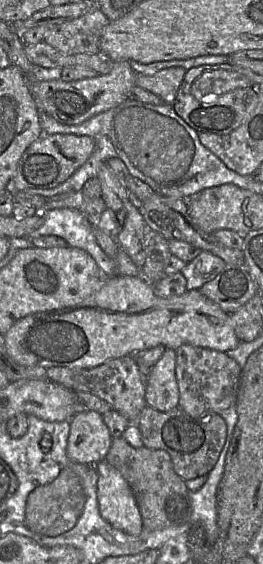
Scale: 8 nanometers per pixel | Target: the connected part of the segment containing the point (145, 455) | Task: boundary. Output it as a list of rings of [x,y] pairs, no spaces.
[[[117,437],[113,438],[105,460],[121,473],[133,491],[142,518],[142,530],[156,531],[190,520],[190,491],[186,481],[176,474],[167,452],[145,446],[135,448],[123,437]]]

